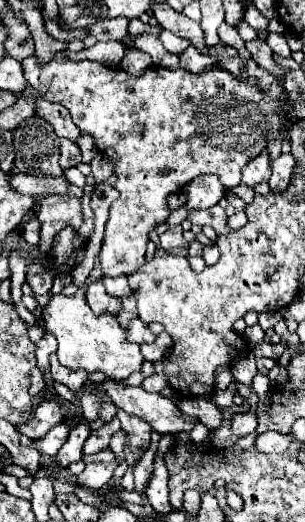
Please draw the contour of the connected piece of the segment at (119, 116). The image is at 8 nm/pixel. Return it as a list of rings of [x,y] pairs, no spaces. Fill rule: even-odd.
[[[65,50],[57,52],[53,57],[53,61],[47,63],[47,65],[43,65],[43,67],[37,65],[37,57],[27,57],[21,65],[23,65],[23,73],[25,73],[27,83],[29,83],[35,91],[39,91],[39,95],[41,95],[43,99],[47,99],[49,103],[59,103],[59,105],[67,107],[69,113],[71,113],[71,117],[73,117],[73,123],[75,123],[81,131],[89,133],[89,135],[95,139],[97,149],[99,149],[103,155],[107,155],[109,159],[113,159],[113,163],[115,163],[113,173],[117,175],[115,189],[119,191],[119,199],[111,205],[111,215],[109,215],[109,221],[107,221],[107,225],[105,225],[105,239],[103,239],[103,247],[101,247],[101,253],[99,253],[99,259],[101,259],[101,265],[103,265],[103,275],[109,275],[109,277],[131,275],[133,271],[137,271],[137,267],[141,267],[141,263],[145,263],[145,245],[147,245],[147,241],[149,241],[149,231],[155,229],[157,225],[161,225],[161,223],[167,221],[169,209],[167,209],[167,205],[165,205],[165,199],[167,199],[171,193],[179,193],[181,187],[185,187],[187,183],[191,183],[191,181],[193,181],[195,177],[199,177],[199,175],[217,175],[225,189],[237,187],[237,185],[241,183],[241,169],[245,167],[245,163],[249,163],[251,159],[255,159],[255,157],[267,147],[269,139],[275,139],[275,137],[281,133],[281,127],[283,127],[283,121],[285,121],[285,119],[281,119],[281,117],[283,117],[283,115],[287,113],[287,109],[289,109],[287,105],[283,105],[283,107],[277,109],[277,102],[257,88],[255,80],[247,78],[247,73],[245,73],[245,71],[242,72],[241,76],[235,77],[227,71],[215,66],[208,67],[203,70],[203,73],[195,75],[195,73],[189,73],[189,71],[185,71],[185,69],[181,69],[181,67],[177,67],[177,69],[165,69],[165,67],[153,65],[153,67],[149,67],[145,73],[141,73],[139,77],[133,77],[133,75],[129,75],[129,73],[123,71],[123,69],[105,67],[105,65],[93,63],[93,61],[79,61],[79,63],[75,63],[75,61],[71,61],[66,57]]]

